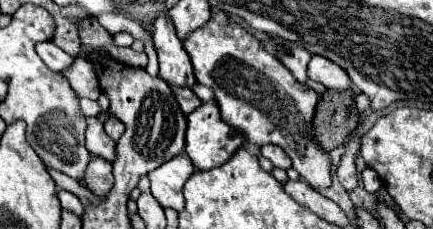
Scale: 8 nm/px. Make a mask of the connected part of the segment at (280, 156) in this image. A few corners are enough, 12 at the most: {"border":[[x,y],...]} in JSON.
{"border":[[261,146],[275,168],[289,170],[289,156],[279,146]]}

